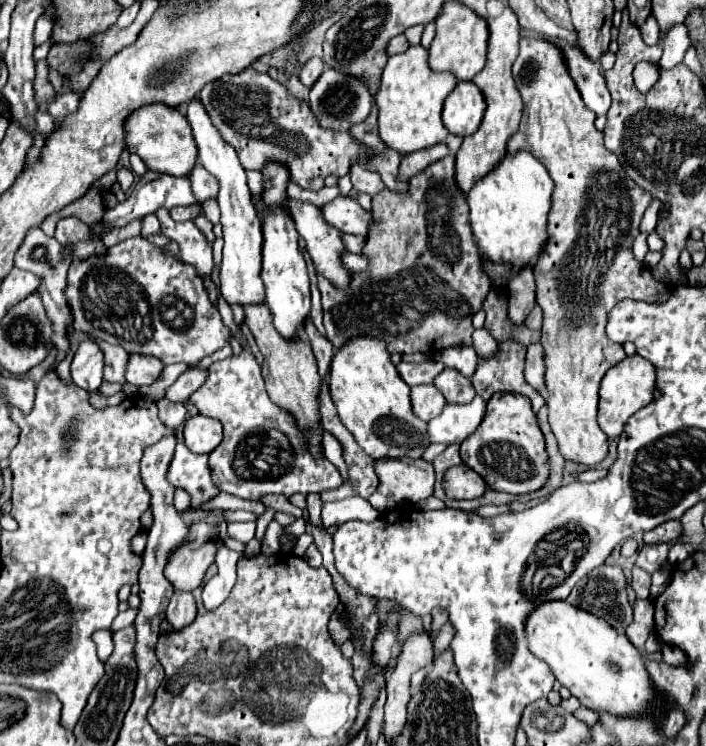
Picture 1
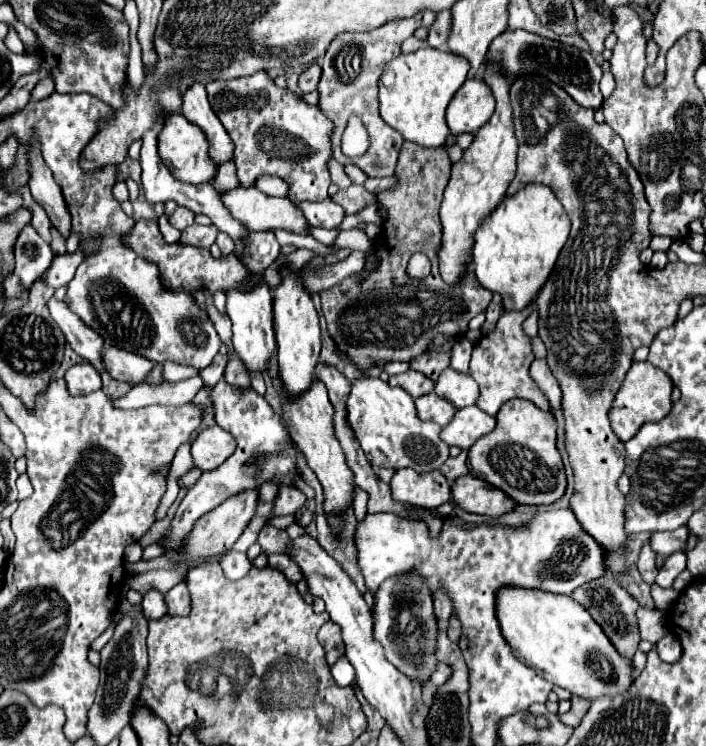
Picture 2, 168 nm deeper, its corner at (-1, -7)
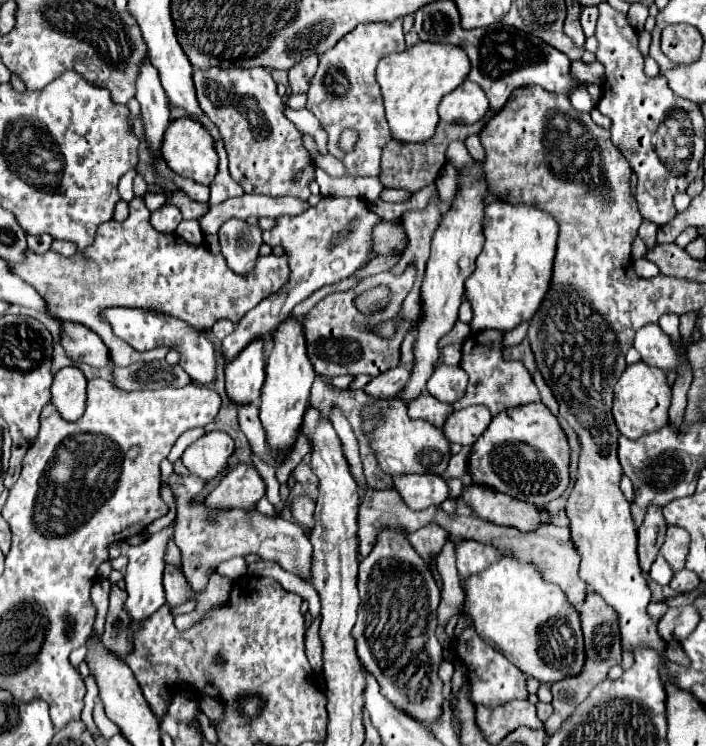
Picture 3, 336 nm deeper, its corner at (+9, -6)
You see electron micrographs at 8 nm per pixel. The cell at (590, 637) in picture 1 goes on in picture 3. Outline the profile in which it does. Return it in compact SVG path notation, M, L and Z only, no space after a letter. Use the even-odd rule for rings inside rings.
M500 553L494 567L466 579L462 589L466 593L464 611L472 617L478 637L500 651L524 675L552 685L582 671L580 615L558 585L542 579L534 563L520 563L514 555Z

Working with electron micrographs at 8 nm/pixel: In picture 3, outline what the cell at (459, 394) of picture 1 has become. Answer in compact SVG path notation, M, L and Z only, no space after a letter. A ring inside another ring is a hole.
M438 365L428 381L428 393L444 403L456 403L466 393L468 375L460 365Z

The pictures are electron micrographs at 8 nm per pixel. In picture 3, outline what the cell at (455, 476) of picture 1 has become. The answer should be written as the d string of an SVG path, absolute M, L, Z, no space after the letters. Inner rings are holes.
M482 485L466 487L462 499L482 519L496 523L496 525L516 527L520 531L534 531L534 529L550 523L550 519L552 519L552 515L546 509L538 509L530 503L524 503L520 499L492 491Z

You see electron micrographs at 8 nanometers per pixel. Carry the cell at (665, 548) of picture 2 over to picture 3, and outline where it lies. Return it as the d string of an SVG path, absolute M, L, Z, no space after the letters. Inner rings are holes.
M674 525L668 527L666 541L664 541L660 553L664 555L664 559L670 563L670 567L674 571L684 569L684 559L688 555L688 543L690 543L690 535L686 535L686 531L682 531L680 527L674 527Z

